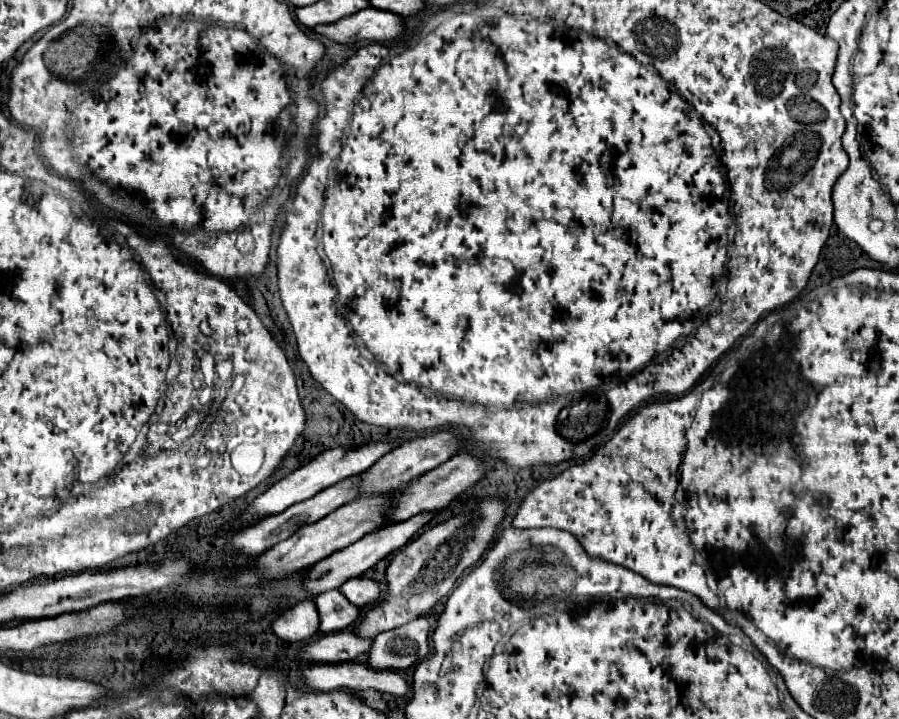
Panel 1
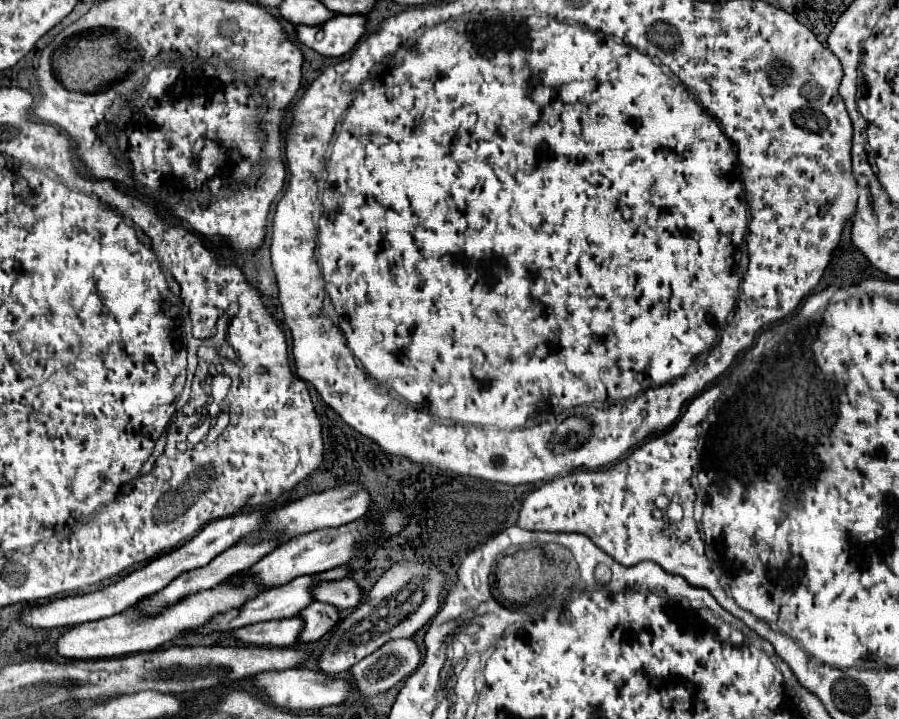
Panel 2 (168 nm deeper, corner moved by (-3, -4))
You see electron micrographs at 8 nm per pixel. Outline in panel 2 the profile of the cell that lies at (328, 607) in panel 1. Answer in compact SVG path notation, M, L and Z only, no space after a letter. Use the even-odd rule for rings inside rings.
M310 602L304 610L300 610L298 618L304 620L304 626L298 634L298 642L308 644L320 640L326 632L334 628L334 624L338 622L338 610L330 604Z

